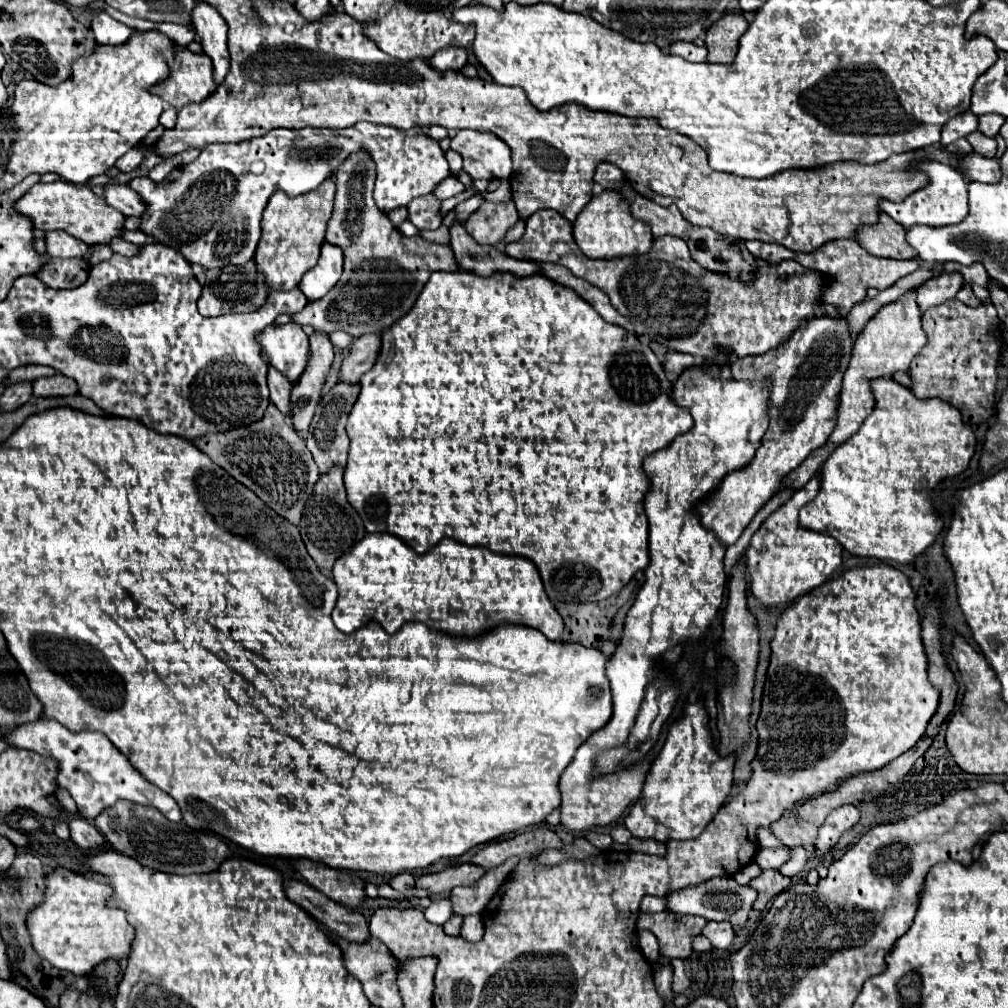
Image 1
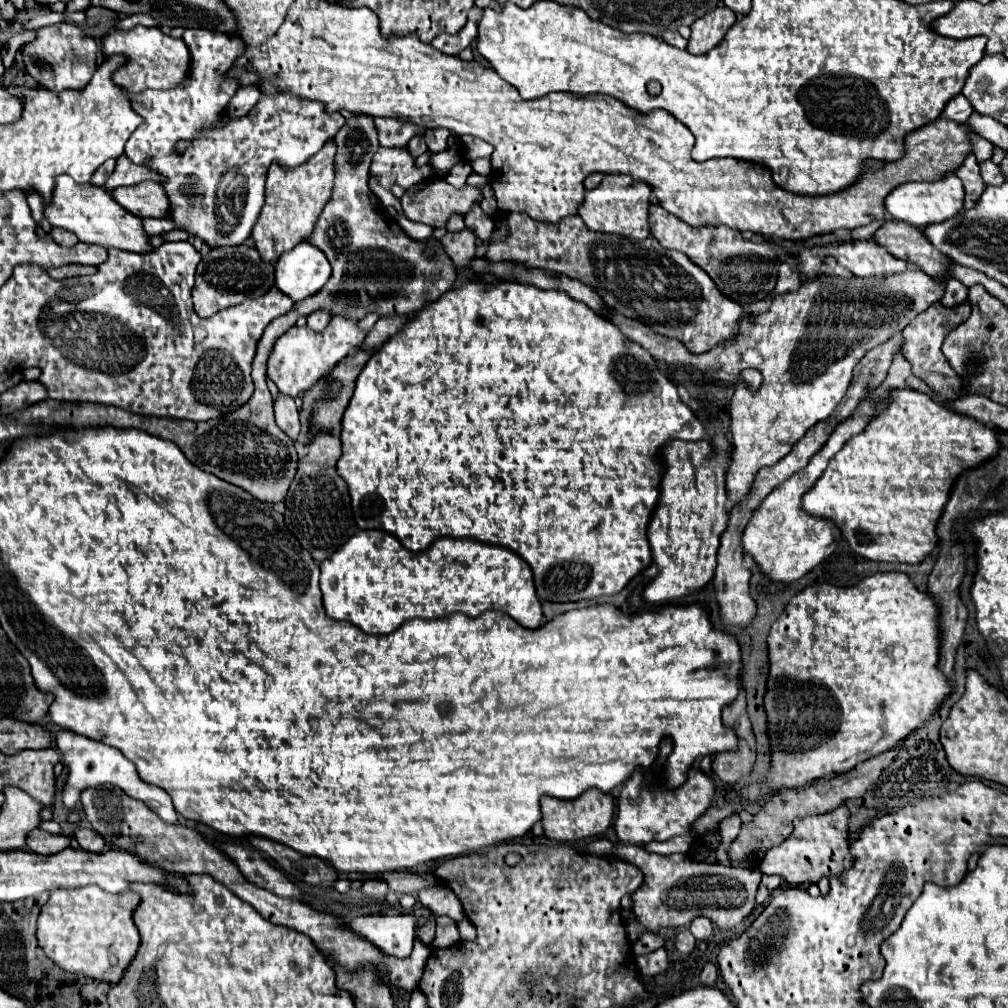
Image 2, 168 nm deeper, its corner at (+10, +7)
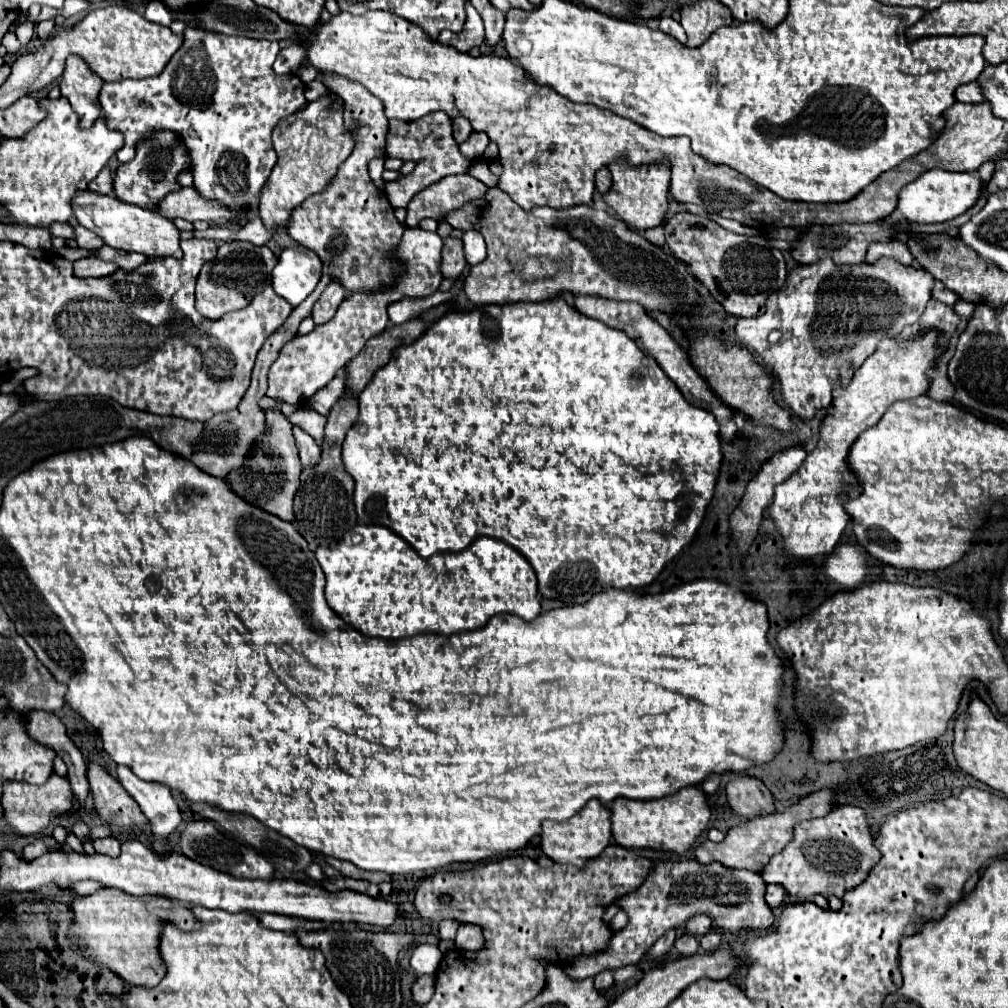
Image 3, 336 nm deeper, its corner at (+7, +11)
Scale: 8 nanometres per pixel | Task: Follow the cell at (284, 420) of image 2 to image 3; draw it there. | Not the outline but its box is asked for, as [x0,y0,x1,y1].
[292,426,320,466]

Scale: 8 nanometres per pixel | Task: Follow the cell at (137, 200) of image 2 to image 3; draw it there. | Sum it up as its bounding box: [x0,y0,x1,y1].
[154,188,230,224]

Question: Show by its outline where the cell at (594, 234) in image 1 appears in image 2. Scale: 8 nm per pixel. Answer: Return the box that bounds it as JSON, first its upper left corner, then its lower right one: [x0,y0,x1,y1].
[579,174,651,240]

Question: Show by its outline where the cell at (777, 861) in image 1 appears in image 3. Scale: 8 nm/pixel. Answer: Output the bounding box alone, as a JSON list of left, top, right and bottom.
[762,806,880,898]

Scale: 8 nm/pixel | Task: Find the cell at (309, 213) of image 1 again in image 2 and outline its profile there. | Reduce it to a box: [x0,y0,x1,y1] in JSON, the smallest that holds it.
[253,140,335,262]

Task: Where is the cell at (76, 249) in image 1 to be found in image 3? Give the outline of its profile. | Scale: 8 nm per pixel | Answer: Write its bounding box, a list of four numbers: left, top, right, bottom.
[72,224,104,250]

